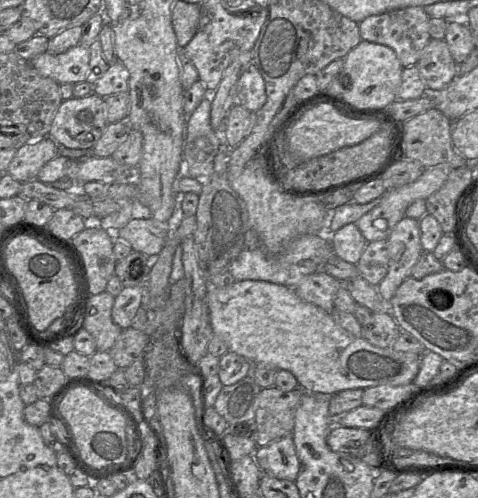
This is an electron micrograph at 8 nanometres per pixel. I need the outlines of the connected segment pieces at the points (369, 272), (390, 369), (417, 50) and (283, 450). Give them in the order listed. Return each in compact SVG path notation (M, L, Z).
M387 240L367 242L365 250L356 265L360 276L377 287L389 270Z
M243 280L222 288L209 285L206 298L212 331L227 344L229 351L256 365L271 365L277 370L291 372L304 392L334 395L348 389L406 385L412 384L418 373L421 355L376 347L363 337L354 337L330 313L301 299L294 288L266 281Z
M421 6L394 9L378 15L366 17L359 23L362 40L386 45L392 48L403 67L417 64L429 40L430 17Z
M292 435L284 436L266 446L257 447L253 456L263 473L278 479L294 482L301 471Z

